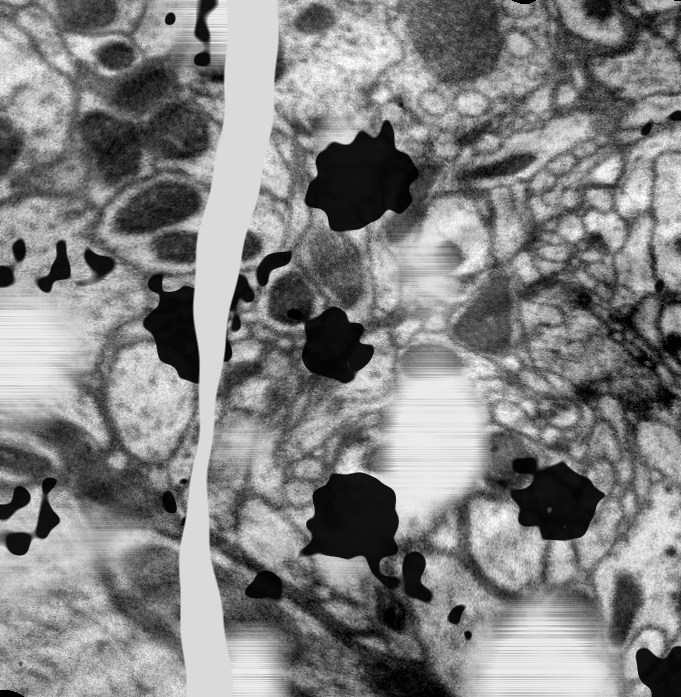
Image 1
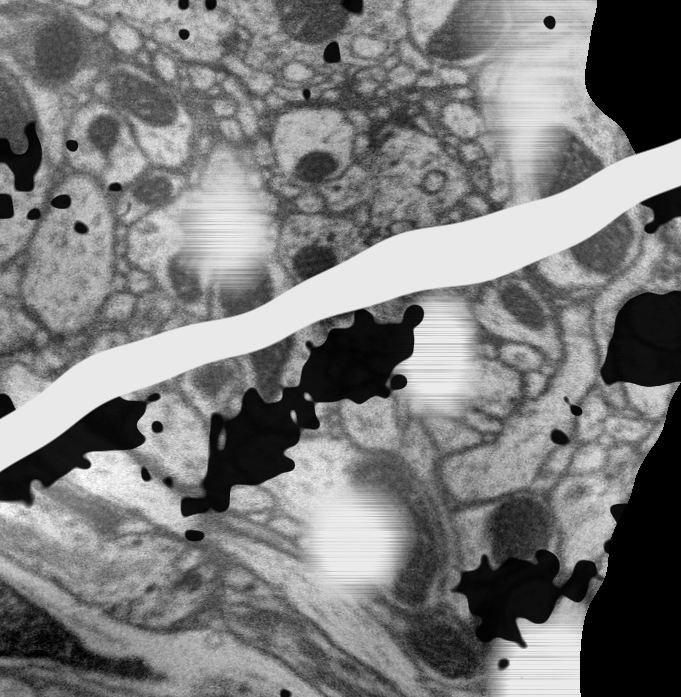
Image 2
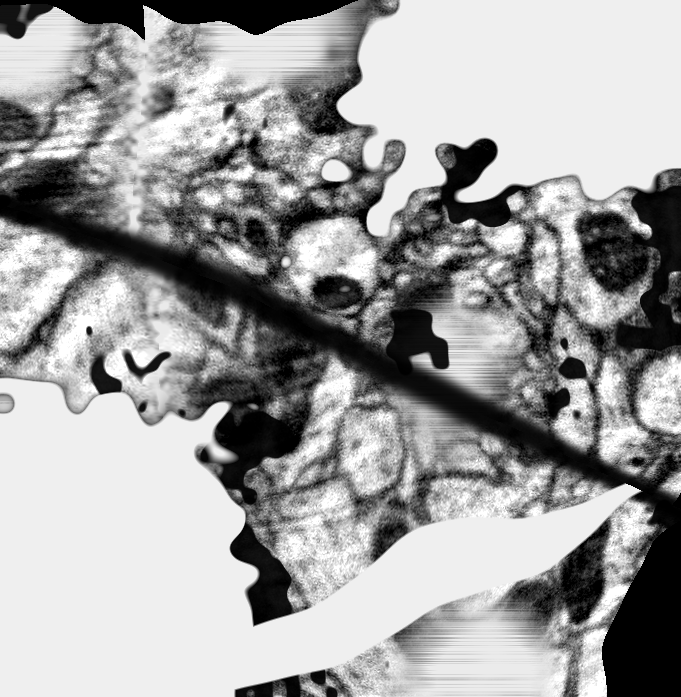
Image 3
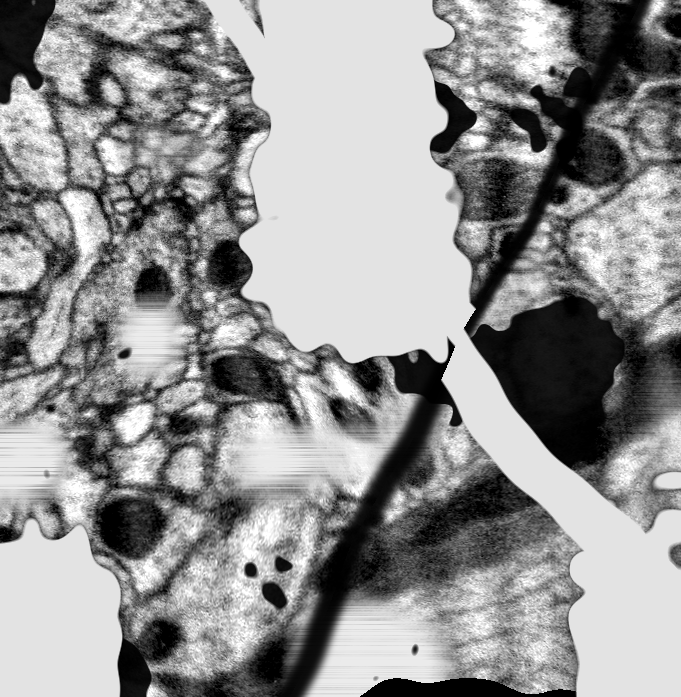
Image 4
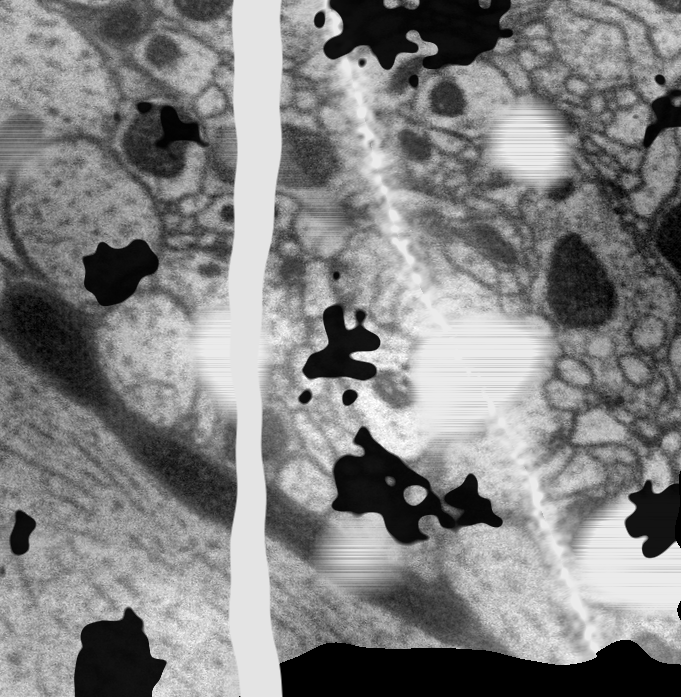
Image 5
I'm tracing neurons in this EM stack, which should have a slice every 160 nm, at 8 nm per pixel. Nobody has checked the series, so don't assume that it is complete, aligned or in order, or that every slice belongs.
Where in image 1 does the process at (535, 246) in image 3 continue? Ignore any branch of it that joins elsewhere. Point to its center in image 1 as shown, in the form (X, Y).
(634, 191)

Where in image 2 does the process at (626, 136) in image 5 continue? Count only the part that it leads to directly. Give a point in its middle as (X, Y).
(461, 117)

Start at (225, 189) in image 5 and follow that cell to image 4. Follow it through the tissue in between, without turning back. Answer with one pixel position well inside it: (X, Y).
(511, 184)

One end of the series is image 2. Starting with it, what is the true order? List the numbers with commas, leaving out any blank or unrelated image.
2, 3, 1, 4, 5

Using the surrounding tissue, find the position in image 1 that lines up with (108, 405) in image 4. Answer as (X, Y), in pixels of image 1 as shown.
(617, 501)

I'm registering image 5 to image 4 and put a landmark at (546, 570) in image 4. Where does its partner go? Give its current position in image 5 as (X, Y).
(129, 517)

